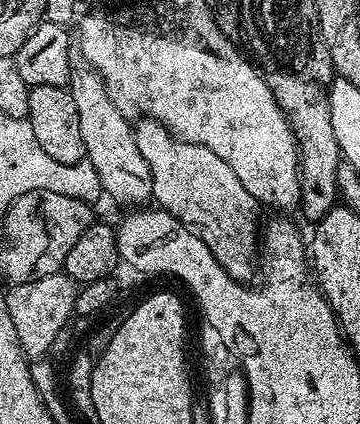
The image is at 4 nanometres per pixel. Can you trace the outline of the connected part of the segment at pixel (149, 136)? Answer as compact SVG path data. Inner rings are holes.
M142 118L134 124L135 140L141 157L151 170L154 202L175 219L190 227L213 253L213 257L240 281L250 280L255 271L255 246L261 243L260 204L237 181L237 173L205 145L185 143L175 138L155 119Z

